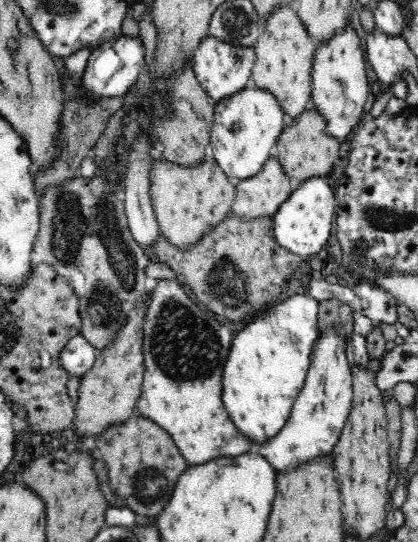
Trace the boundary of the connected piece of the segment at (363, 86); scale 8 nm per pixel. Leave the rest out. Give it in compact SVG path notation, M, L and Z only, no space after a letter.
M350 21L347 26L337 30L326 42L316 42L316 52L312 65L311 105L327 121L327 134L342 141L351 136L352 126L361 123L363 108L369 100L369 80L365 68L365 54L357 31Z

